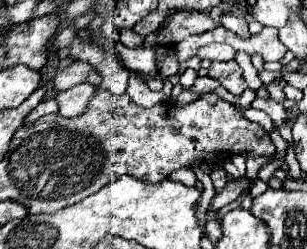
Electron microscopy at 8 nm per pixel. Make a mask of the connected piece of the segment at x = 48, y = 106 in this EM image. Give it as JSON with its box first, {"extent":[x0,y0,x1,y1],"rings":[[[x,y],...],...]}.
{"extent":[24,99,58,123],"rings":[[[44,99],[44,101],[40,101],[40,105],[38,105],[38,107],[24,119],[24,123],[34,123],[38,117],[48,115],[48,113],[58,113],[56,99]]]}

